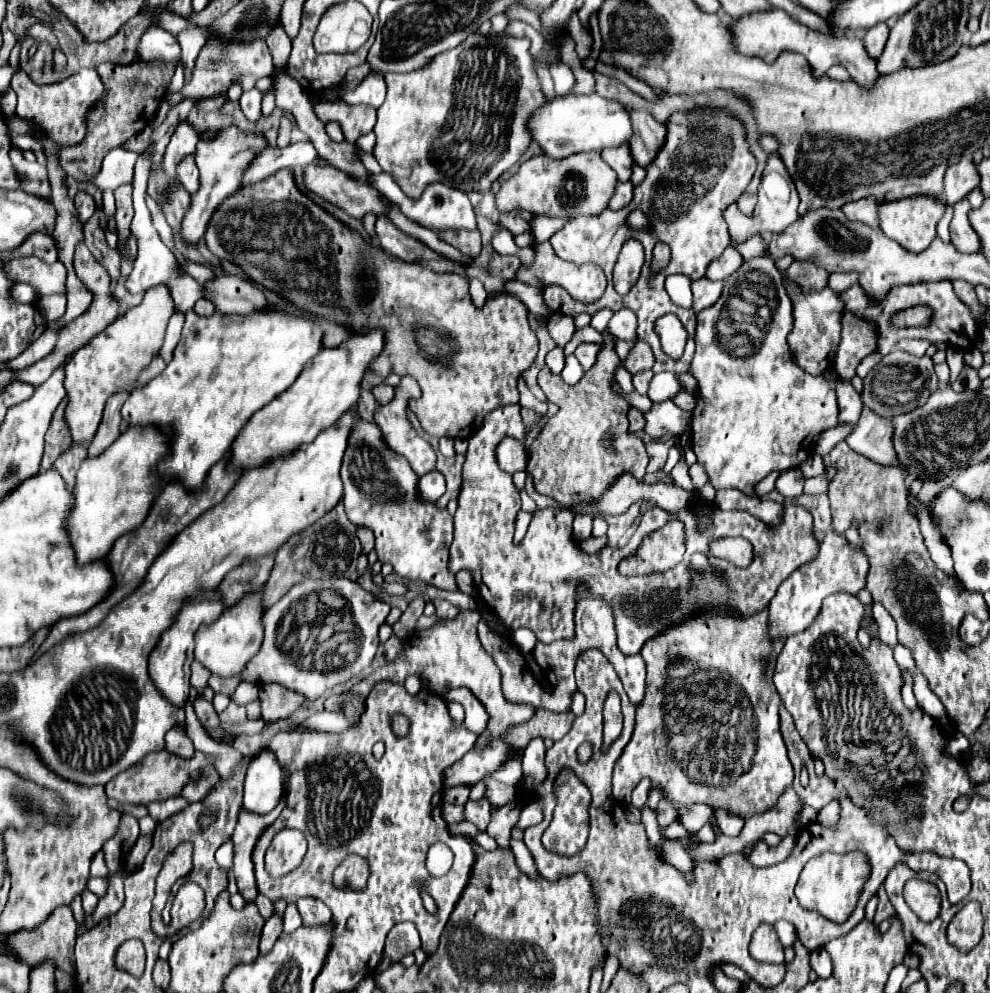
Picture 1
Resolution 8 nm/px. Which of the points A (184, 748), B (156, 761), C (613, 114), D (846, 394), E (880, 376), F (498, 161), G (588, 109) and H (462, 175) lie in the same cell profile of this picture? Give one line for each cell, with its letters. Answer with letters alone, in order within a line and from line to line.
A
B
C G
D
E
F H

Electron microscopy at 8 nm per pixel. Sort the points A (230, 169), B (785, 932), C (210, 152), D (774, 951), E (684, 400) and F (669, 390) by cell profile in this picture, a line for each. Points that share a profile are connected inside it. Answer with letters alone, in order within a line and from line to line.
A C
B
D
E
F

